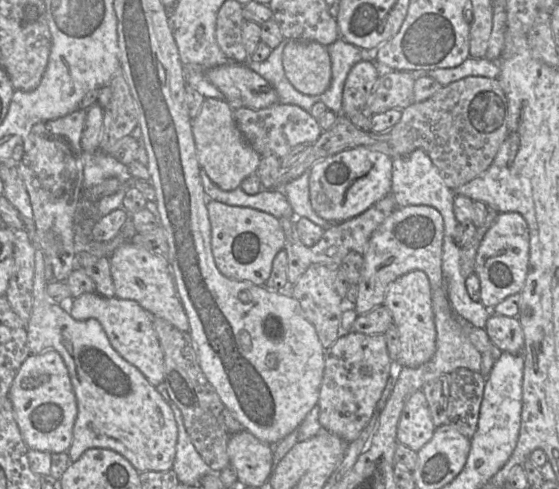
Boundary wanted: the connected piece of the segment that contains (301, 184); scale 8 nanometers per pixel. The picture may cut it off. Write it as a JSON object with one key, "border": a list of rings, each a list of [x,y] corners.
{"border":[[[306,171],[301,177],[280,186],[274,190],[282,192],[291,205],[296,217],[305,217],[324,229],[339,222],[329,222],[319,217],[313,210],[309,196],[309,172]]]}

